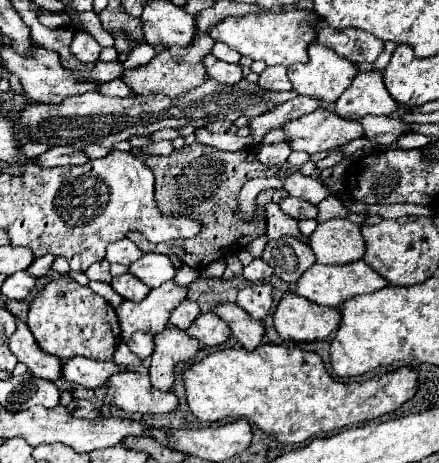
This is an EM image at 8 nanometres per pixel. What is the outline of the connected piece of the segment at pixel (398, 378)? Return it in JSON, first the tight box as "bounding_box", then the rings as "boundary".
{"bounding_box":[182,343,416,443],"boundary":[[[264,343],[254,351],[220,349],[182,371],[188,407],[200,421],[246,419],[280,443],[306,443],[342,427],[396,411],[416,393],[416,371],[400,367],[366,381],[340,383],[324,369],[320,355],[296,347]]]}

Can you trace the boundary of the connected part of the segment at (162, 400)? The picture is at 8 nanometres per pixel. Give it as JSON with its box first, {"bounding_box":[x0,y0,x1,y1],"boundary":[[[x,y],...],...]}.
{"bounding_box":[106,371,178,413],"boundary":[[[120,371],[108,379],[106,387],[114,405],[126,413],[170,413],[178,405],[176,395],[152,387],[146,373]]]}

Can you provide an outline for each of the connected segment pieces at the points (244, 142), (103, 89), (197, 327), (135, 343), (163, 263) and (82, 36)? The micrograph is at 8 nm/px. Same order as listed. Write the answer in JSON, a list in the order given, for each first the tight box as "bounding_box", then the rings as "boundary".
[{"bounding_box":[196,129,254,152],"boundary":[[[196,129],[196,141],[214,145],[214,147],[228,152],[240,151],[254,145],[252,137],[238,137],[238,135],[229,132],[208,133],[206,129]]]},{"bounding_box":[98,79,132,97],"boundary":[[[114,79],[114,81],[98,85],[98,93],[106,95],[106,97],[130,97],[132,95],[132,91],[128,89],[128,85],[122,79]]]},{"bounding_box":[186,313,228,347],"boundary":[[[202,313],[198,315],[192,325],[186,329],[186,335],[196,339],[200,345],[206,347],[218,347],[224,341],[228,341],[228,325],[214,317],[214,313]]]},{"bounding_box":[128,333,152,359],"boundary":[[[134,333],[128,339],[128,349],[136,353],[140,359],[148,359],[152,355],[152,335],[150,333]]]},{"bounding_box":[128,253,176,287],"boundary":[[[144,253],[128,269],[134,277],[138,277],[148,287],[160,287],[162,283],[170,281],[176,275],[176,267],[172,265],[170,257],[160,253]]]},{"bounding_box":[72,31,102,63],"boundary":[[[76,31],[72,39],[72,53],[82,63],[94,63],[98,61],[98,55],[102,51],[100,43],[88,33],[88,31]]]}]

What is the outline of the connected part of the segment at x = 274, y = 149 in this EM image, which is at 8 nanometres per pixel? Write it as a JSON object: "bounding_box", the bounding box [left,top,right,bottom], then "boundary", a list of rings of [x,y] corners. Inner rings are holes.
{"bounding_box":[258,143,292,165],"boundary":[[[274,143],[274,145],[262,145],[258,149],[258,159],[264,165],[284,165],[292,149],[288,149],[286,143]]]}

